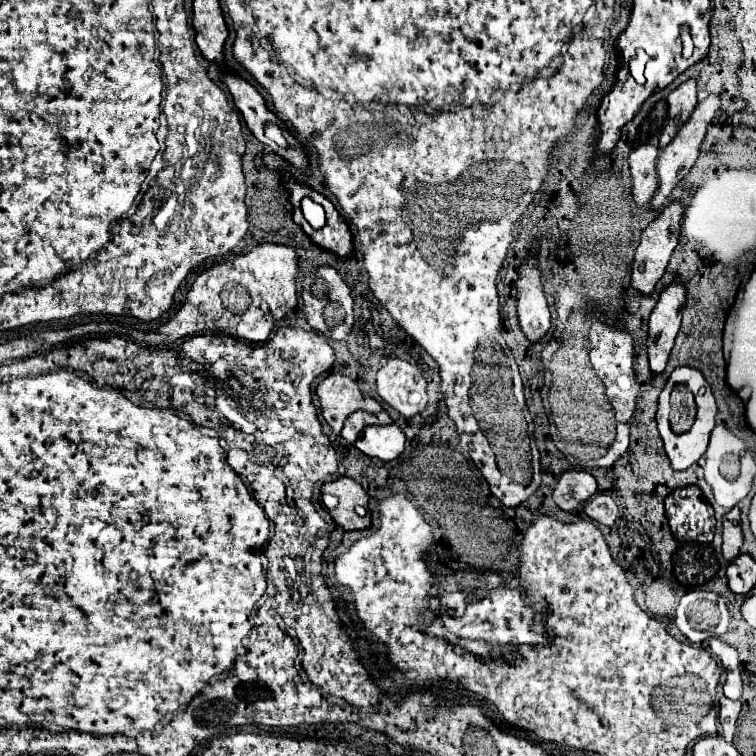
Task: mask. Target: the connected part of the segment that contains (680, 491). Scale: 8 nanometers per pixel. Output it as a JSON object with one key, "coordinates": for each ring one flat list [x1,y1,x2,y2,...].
{"coordinates":[[683,486,673,490,665,498,665,514,671,526,671,532,681,542,711,542,715,532,715,516,713,506,705,500,699,486]]}

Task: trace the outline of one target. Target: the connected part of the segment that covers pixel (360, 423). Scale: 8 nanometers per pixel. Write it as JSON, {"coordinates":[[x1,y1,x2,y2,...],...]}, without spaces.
{"coordinates":[[357,410,353,414,347,416,345,424,343,424,343,430,341,430,341,436,353,444,357,440,357,434,365,428,365,426,371,426,371,424,391,424,391,418,385,410,377,412,377,414,369,414,365,410]]}

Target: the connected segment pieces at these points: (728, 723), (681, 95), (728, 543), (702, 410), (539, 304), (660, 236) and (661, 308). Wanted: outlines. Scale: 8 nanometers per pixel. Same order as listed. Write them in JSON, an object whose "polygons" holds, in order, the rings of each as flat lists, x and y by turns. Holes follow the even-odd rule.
{"polygons":[[[721,698,719,704,719,720,723,726,723,738,725,740,733,740,735,736,735,726,737,726,737,718,741,712,741,702,739,700,729,700,729,698]],[[687,80,679,88,675,88,667,96,667,106,669,106,669,116,677,124,683,124,691,116,693,108,697,106,697,82]],[[735,506,723,516,723,556,729,562,739,556,739,548,743,544,739,514,741,514,741,510,739,510,739,506]],[[679,366,679,368,675,368,673,374,669,376,669,380,667,380,661,396,659,396,659,410,657,410,657,428,659,428,659,434,663,438,665,454,669,456,673,470,685,470,685,468,689,468,691,464,695,464,705,454,707,444,709,444,709,434,711,434,711,430,715,426,715,414,717,414,717,404,715,404,711,386,707,384,703,372,699,368,691,368,691,366],[677,382,685,382,691,388,691,392,695,394,695,400,697,400,697,420,695,420,693,428,689,432,683,432,683,434,669,432,669,392,671,392,671,388]],[[529,258,521,270,519,270,519,280,517,280,517,314,519,314,519,324,525,332,525,336,535,342,545,336,545,332,551,326,551,316,547,308,547,300,543,296,543,286,541,286,541,274,535,258]],[[673,200,667,208,663,208,663,212,641,232,641,242,635,250,635,260,633,260,633,278,631,284,633,288,637,288,643,294,651,294,657,280,663,276,667,262,671,258,671,252,677,246,677,238,679,238,679,222,683,216,683,204,681,200]],[[669,284,651,316,649,316,649,340,647,340,647,352,653,372,663,372,667,366,669,352,673,348,675,336,681,326,681,310,685,306,685,288,683,284]]]}

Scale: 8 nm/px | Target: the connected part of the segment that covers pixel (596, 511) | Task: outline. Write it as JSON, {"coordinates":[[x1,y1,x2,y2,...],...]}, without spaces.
{"coordinates":[[599,492,599,494,595,494,595,496,587,502,585,514,587,514,591,520,599,522,599,524,613,526,615,520,617,520,619,508,617,508,617,504,613,502,613,498,611,498,609,494]]}

